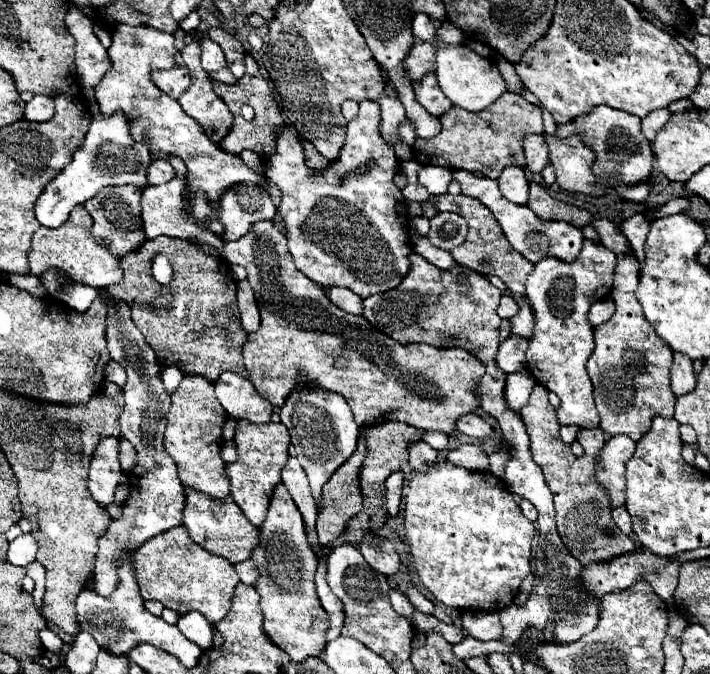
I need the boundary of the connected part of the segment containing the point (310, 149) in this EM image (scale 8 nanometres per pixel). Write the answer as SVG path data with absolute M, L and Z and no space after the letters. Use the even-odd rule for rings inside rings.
M302 141L302 147L304 147L304 153L306 153L306 165L308 167L322 169L322 167L328 165L328 159L324 155L320 155L318 149L310 141Z

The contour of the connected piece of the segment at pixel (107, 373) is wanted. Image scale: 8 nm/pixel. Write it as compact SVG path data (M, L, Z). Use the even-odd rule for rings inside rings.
M108 361L108 365L104 367L104 377L106 377L106 381L112 381L112 383L116 383L116 385L124 385L124 381L126 381L126 373L124 373L124 367L120 365L120 363L116 363L116 361Z

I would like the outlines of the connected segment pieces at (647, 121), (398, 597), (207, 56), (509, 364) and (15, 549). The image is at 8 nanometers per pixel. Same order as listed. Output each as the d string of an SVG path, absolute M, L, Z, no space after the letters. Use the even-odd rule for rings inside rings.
M658 109L654 113L648 113L644 119L642 119L642 133L646 137L650 137L650 141L654 141L656 133L660 131L660 127L670 119L670 111L668 109Z
M390 589L390 601L392 601L392 607L398 615L412 619L412 603L408 601L408 597L400 589Z
M204 37L202 39L202 69L206 73L212 73L212 71L222 69L222 67L226 67L222 49L214 41L210 41L208 37Z
M510 335L508 339L502 341L498 355L496 355L496 363L502 371L506 373L514 373L514 371L522 371L524 369L524 353L528 349L528 339L526 337L518 337L518 335Z
M20 535L14 541L10 541L8 561L12 565L26 567L28 563L34 561L34 557L36 557L36 541L30 535Z

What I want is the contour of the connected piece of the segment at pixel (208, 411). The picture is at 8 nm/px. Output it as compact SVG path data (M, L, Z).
M186 375L176 393L172 393L172 405L166 419L168 427L164 433L164 447L176 461L182 485L194 487L212 497L226 497L230 493L230 483L224 475L224 461L220 459L220 433L226 423L226 413L214 397L212 383L198 375Z

